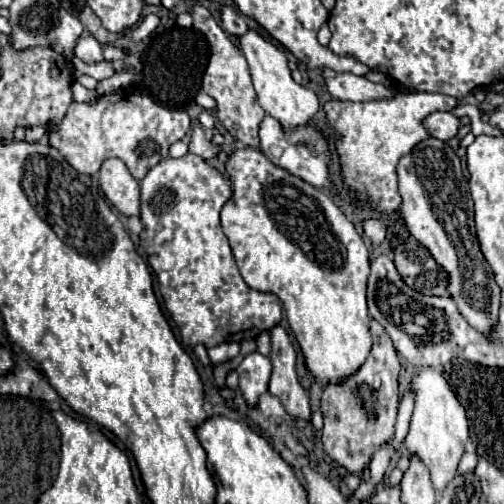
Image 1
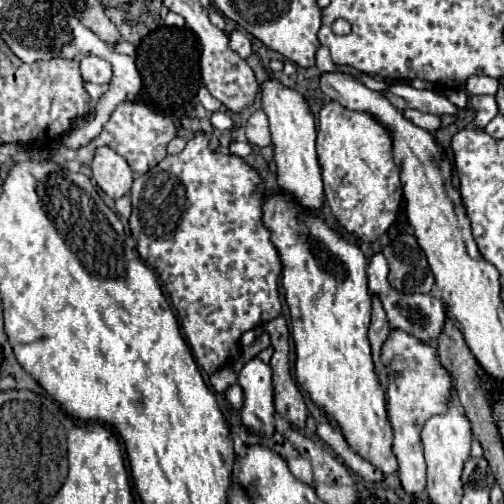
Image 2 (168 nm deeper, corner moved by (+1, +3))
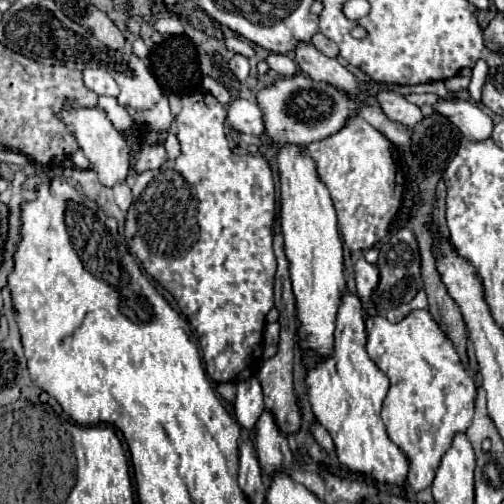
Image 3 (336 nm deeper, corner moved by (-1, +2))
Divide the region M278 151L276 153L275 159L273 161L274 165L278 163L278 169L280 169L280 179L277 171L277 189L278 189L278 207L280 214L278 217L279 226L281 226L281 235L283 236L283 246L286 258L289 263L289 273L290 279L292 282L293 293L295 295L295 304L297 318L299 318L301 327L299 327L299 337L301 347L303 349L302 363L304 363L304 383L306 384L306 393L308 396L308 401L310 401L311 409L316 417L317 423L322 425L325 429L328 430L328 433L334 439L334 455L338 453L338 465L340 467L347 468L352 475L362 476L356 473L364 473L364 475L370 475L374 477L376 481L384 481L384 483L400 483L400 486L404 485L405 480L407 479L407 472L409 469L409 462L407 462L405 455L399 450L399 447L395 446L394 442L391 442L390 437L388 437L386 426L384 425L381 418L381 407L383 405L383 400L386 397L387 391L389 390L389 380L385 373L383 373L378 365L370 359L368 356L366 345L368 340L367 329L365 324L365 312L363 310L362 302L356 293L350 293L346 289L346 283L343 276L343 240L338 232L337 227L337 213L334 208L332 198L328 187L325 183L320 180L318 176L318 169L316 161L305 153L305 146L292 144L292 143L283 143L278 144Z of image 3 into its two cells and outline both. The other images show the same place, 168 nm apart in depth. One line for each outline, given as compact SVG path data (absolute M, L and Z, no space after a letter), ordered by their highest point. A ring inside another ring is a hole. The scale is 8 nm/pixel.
M278 144L273 161L278 163L277 171L278 217L283 236L283 246L289 263L289 273L299 327L301 347L315 349L321 355L333 350L335 319L340 296L346 289L343 276L343 240L338 232L337 213L328 187L320 180L316 161L305 153L305 146Z
M344 290L335 319L332 352L324 356L315 349L303 350L306 393L317 423L334 439L333 453L338 453L340 467L347 468L354 476L364 473L376 481L402 486L407 479L409 462L391 442L381 418L381 407L390 385L386 374L368 356L365 318L360 298Z

